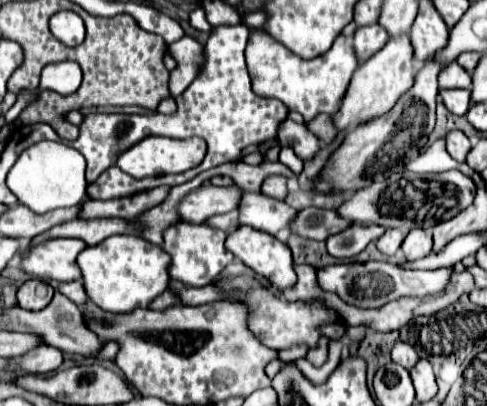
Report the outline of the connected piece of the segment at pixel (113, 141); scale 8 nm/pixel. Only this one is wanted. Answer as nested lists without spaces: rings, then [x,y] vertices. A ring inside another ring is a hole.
[[[222,25],[212,27],[206,43],[206,63],[198,77],[188,85],[188,89],[176,97],[178,111],[172,115],[146,113],[146,115],[106,115],[88,113],[80,125],[80,137],[68,145],[78,149],[88,147],[98,153],[124,153],[148,135],[164,137],[204,137],[208,143],[208,153],[204,161],[178,175],[148,177],[148,189],[158,185],[182,185],[194,179],[198,173],[212,169],[228,161],[240,161],[242,153],[252,143],[264,143],[276,139],[278,125],[286,119],[286,107],[276,99],[258,97],[250,87],[250,75],[244,61],[244,47],[248,41],[248,29],[244,25]],[[124,129],[124,135],[118,131]]]

